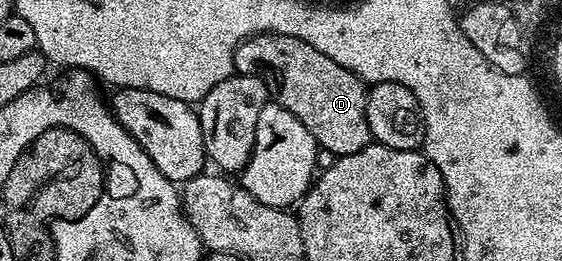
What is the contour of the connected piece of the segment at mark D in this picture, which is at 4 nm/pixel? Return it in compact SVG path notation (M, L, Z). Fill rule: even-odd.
M272 32L248 36L237 46L234 71L241 76L261 78L261 82L265 82L267 87L268 97L285 110L289 110L289 114L293 114L293 118L297 118L297 122L301 122L301 126L305 126L305 130L313 134L316 144L324 153L332 152L330 155L338 158L357 154L357 150L365 150L365 146L372 144L369 122L365 114L368 85L360 80L355 72L345 70L345 66L333 62L333 58L325 58L321 50L313 50L309 42Z

